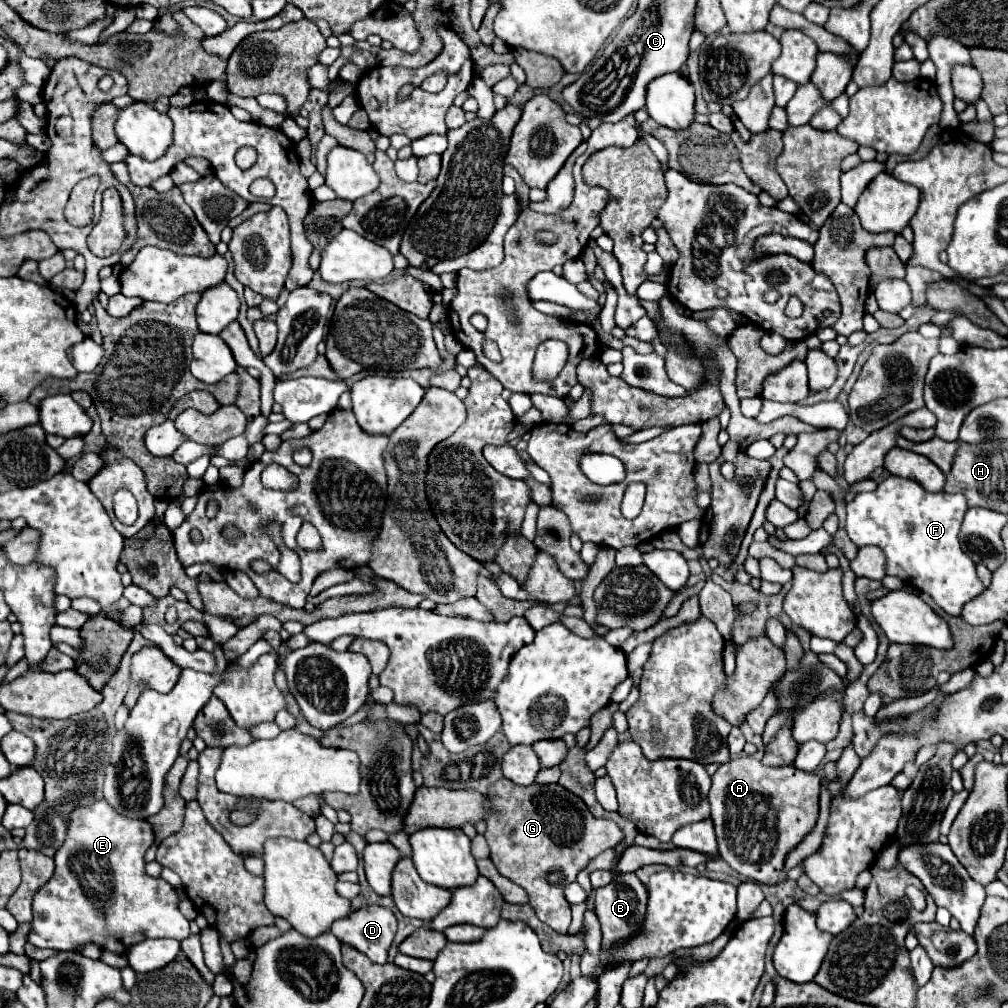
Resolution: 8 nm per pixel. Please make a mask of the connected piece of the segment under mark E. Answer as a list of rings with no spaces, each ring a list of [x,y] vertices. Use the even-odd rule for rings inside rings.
[[[105,800],[75,808],[67,822],[65,842],[55,852],[55,874],[33,896],[33,920],[27,942],[37,948],[51,950],[75,950],[75,946],[91,942],[103,950],[123,954],[145,938],[173,938],[177,942],[185,940],[185,936],[191,932],[189,920],[179,912],[177,892],[163,878],[151,878],[145,872],[143,856],[153,840],[153,830],[147,820],[125,818]]]

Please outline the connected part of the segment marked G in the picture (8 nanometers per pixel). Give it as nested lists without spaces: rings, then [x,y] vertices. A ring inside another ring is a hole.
[[[501,778],[495,784],[491,784],[485,806],[489,808],[489,814],[485,818],[487,822],[485,840],[491,850],[489,858],[493,860],[493,864],[505,878],[509,878],[511,882],[515,882],[527,892],[529,904],[541,922],[545,922],[559,934],[567,934],[567,928],[571,924],[571,908],[563,896],[565,886],[575,882],[577,874],[583,868],[587,868],[587,864],[597,854],[621,844],[623,840],[621,828],[613,820],[595,818],[579,796],[575,796],[573,792],[567,792],[559,784],[547,784],[547,786],[531,784],[523,788],[523,786],[513,784],[507,778]]]

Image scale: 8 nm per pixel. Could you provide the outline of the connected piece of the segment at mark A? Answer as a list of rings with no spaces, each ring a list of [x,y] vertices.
[[[739,756],[721,764],[711,778],[709,804],[719,856],[735,872],[759,884],[777,884],[787,854],[817,822],[821,776],[815,772],[801,772],[795,766],[773,768],[751,756]]]

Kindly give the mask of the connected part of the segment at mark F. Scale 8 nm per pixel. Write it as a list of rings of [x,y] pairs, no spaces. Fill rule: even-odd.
[[[889,476],[875,492],[861,492],[847,504],[845,530],[859,548],[879,546],[883,550],[887,576],[901,578],[905,584],[929,594],[947,614],[959,616],[961,608],[985,590],[973,560],[961,550],[957,538],[965,512],[963,494],[927,492],[911,478]]]

